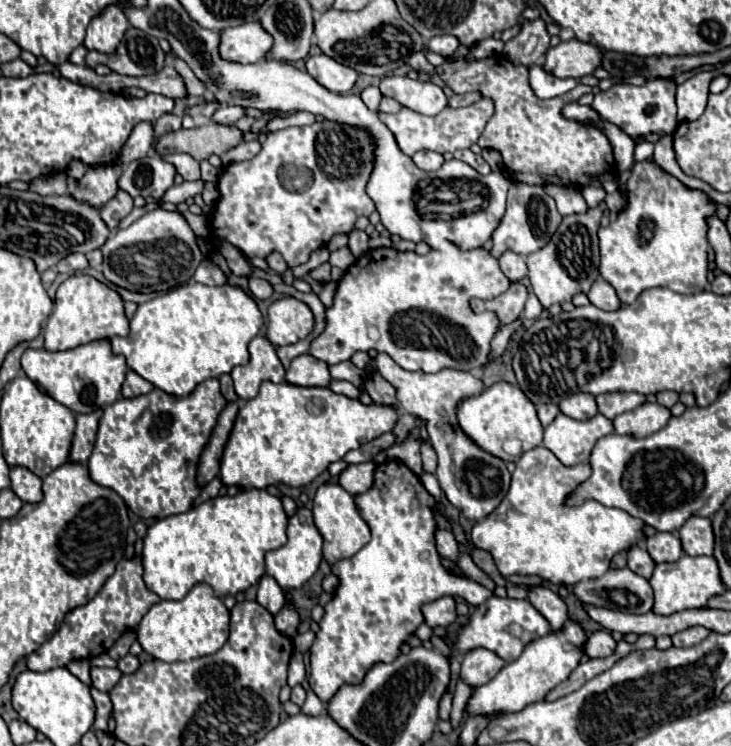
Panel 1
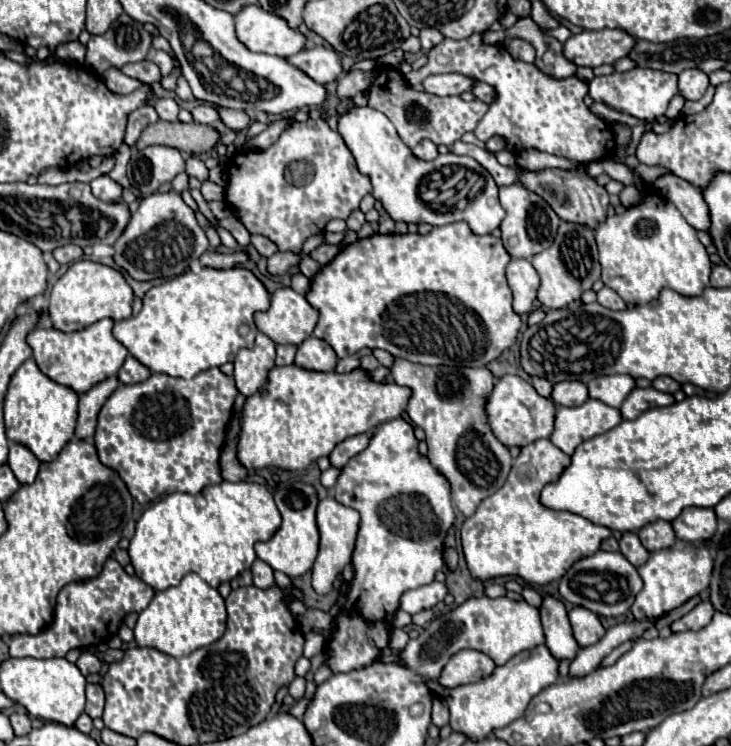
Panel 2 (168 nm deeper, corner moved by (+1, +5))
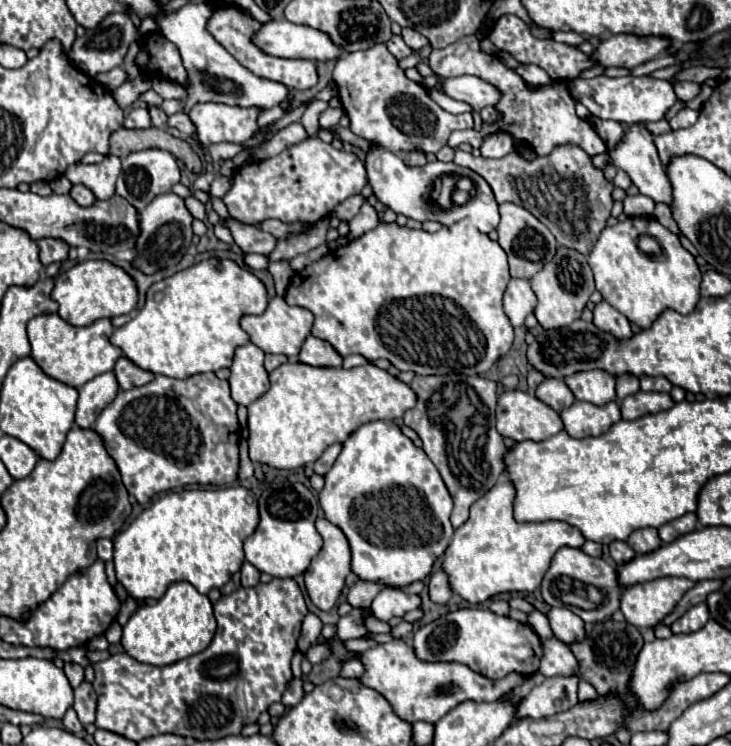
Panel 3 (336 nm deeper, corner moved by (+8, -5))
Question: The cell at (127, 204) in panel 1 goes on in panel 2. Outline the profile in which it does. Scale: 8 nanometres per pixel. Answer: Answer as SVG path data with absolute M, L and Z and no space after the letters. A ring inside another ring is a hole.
M98 176L90 182L92 194L104 202L120 202L122 200L122 186L110 180L108 176Z

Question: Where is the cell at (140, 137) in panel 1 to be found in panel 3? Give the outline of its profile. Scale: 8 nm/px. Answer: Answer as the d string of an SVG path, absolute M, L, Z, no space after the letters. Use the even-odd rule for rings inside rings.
M133 108L129 112L129 116L125 118L125 128L149 128L151 126L151 118L147 108Z

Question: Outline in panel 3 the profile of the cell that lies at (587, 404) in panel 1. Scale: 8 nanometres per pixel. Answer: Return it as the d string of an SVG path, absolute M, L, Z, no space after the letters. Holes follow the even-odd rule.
M545 378L541 382L541 386L537 388L535 396L541 402L545 402L547 406L551 406L553 410L557 410L557 412L569 408L575 402L575 396L569 390L569 386L565 382L557 382L555 378Z

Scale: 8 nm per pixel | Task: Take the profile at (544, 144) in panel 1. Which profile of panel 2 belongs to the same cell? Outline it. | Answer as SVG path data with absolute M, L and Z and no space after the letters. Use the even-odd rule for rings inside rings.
M476 34L464 40L442 40L428 52L428 64L418 72L410 72L406 80L412 82L412 88L417 90L426 76L444 72L460 72L494 86L496 102L474 128L476 138L482 142L492 136L502 136L508 142L506 148L510 152L520 148L538 148L554 156L570 158L576 164L606 158L616 148L610 124L592 114L584 104L588 84L576 74L556 80L554 76L540 72L536 64L512 58L504 46L488 46L480 42L480 34Z

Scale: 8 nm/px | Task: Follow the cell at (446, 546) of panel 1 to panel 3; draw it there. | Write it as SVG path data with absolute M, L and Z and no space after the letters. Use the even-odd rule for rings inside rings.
M435 570L429 578L429 596L437 604L445 604L451 598L451 584L445 570Z

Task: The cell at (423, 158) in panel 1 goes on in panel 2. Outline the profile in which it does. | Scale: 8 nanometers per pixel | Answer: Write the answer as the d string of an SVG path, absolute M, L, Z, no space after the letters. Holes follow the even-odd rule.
M422 140L416 148L412 148L412 152L414 152L420 160L434 160L434 158L438 156L436 144L430 142L430 140Z

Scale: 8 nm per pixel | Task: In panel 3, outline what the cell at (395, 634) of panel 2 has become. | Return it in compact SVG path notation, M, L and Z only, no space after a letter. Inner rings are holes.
M405 640L377 644L365 650L359 658L365 664L365 674L361 676L361 682L381 692L391 702L393 710L407 722L423 720L435 724L449 710L465 700L493 702L505 692L521 685L524 680L523 676L514 672L503 679L491 680L459 662L421 662L415 658L413 648Z

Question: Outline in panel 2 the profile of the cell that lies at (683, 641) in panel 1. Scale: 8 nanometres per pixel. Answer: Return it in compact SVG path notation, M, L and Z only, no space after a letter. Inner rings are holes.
M702 600L698 602L688 614L684 614L680 620L674 620L670 624L670 628L674 632L684 632L684 630L700 630L704 628L714 616L714 606L710 604L710 600Z

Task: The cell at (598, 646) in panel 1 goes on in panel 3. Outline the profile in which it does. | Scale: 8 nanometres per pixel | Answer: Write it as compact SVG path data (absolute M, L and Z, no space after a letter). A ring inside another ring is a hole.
M551 608L547 618L549 618L553 634L561 642L575 644L575 642L583 642L585 640L585 624L571 610L567 610L567 608Z

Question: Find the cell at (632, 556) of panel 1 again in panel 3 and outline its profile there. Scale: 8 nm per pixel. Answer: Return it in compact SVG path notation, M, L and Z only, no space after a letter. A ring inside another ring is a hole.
M611 542L609 544L609 554L611 554L611 558L615 560L617 566L623 566L637 556L627 542Z

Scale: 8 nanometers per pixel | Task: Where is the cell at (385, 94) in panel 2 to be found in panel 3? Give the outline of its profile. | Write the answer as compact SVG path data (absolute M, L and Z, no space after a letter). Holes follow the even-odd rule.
M373 46L373 50L363 50L357 54L345 54L337 60L335 70L333 70L333 80L337 84L337 94L339 100L351 120L349 130L359 136L365 138L369 142L377 142L385 148L389 148L391 152L399 154L399 152L409 152L409 150L423 150L423 152L433 152L437 154L449 140L451 132L455 130L463 130L463 128L473 128L473 116L471 114L449 114L445 110L441 110L427 94L427 90L405 78L403 70L397 66L397 60L393 58L393 54L387 50L387 46Z

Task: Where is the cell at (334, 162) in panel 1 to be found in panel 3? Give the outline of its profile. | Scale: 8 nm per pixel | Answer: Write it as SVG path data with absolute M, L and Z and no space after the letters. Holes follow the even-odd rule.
M305 138L269 160L241 166L233 174L233 186L223 196L223 202L227 204L229 214L245 224L261 222L263 218L277 218L285 224L315 224L329 216L339 202L361 194L365 184L367 172L355 154L337 150L319 138Z

